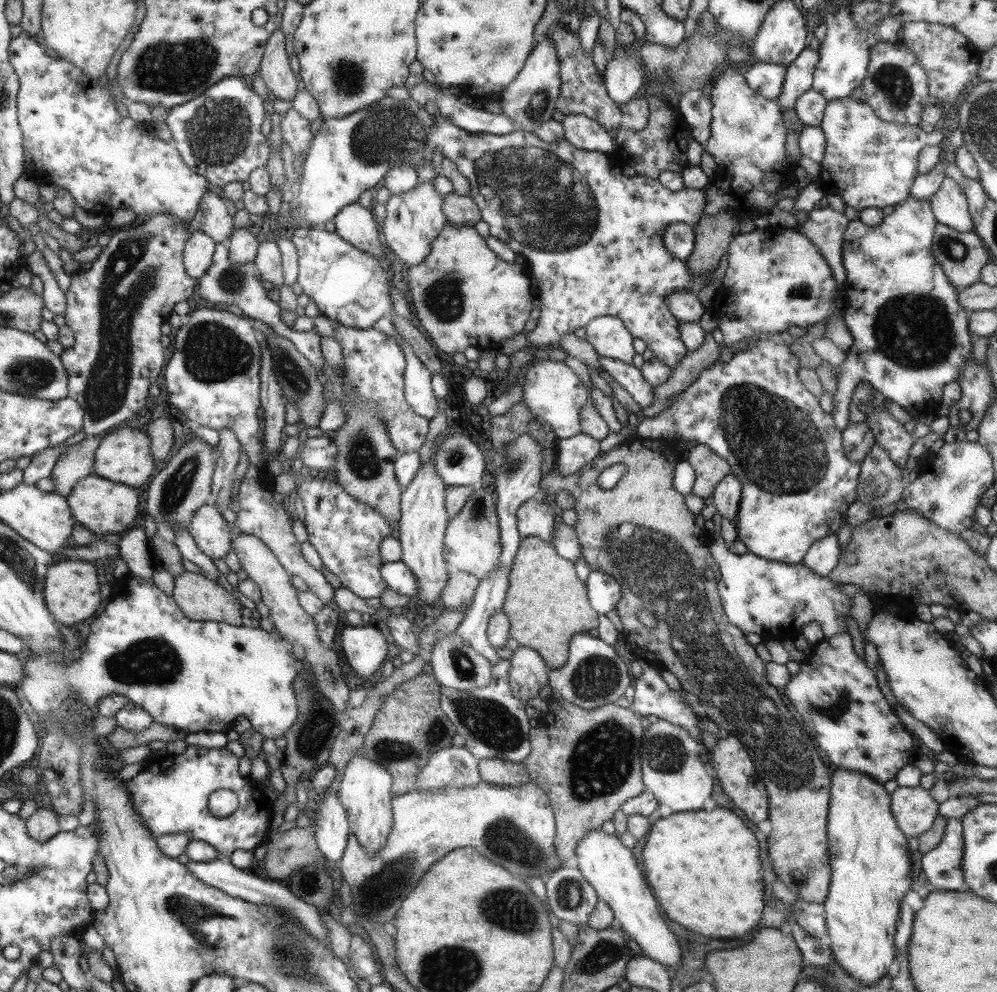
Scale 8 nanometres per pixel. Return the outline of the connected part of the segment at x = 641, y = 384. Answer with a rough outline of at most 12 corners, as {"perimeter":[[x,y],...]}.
{"perimeter":[[600,356],[600,364],[640,408],[654,404],[653,387],[634,365]]}

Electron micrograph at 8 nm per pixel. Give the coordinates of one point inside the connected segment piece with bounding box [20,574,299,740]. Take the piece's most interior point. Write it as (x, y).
(193, 676)

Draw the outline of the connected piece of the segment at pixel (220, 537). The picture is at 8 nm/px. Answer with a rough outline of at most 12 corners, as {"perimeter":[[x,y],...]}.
{"perimeter":[[216,506],[198,507],[188,533],[212,560],[232,548],[230,528]]}

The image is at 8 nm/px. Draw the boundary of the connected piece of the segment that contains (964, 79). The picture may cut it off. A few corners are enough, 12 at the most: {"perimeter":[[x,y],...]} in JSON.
{"perimeter":[[904,22],[902,38],[936,104],[978,78],[981,52],[959,29]]}

